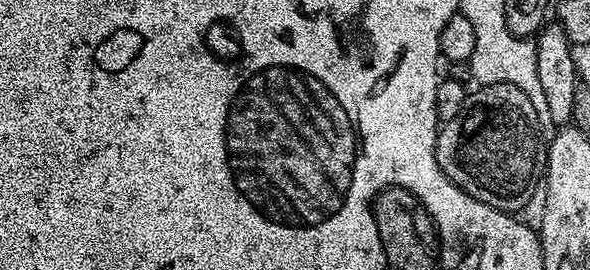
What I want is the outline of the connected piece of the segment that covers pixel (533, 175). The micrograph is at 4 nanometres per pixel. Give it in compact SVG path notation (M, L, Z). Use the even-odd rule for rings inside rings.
M498 84L498 85L484 85L478 86L473 89L467 95L464 106L460 109L460 114L456 114L456 118L445 121L439 127L438 137L436 138L436 146L434 147L434 153L436 154L436 162L440 166L440 170L447 176L451 182L460 190L464 190L472 198L476 198L480 202L484 202L488 206L492 206L496 210L501 212L508 212L511 214L521 213L522 207L530 201L536 194L536 188L534 183L539 183L540 169L544 164L544 144L538 141L538 121L540 121L540 115L533 109L532 102L528 100L524 91L517 89L514 85Z

